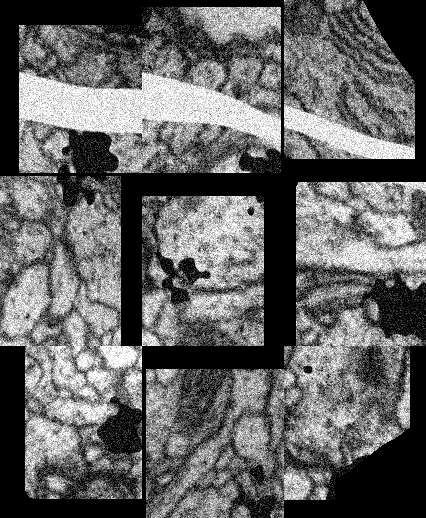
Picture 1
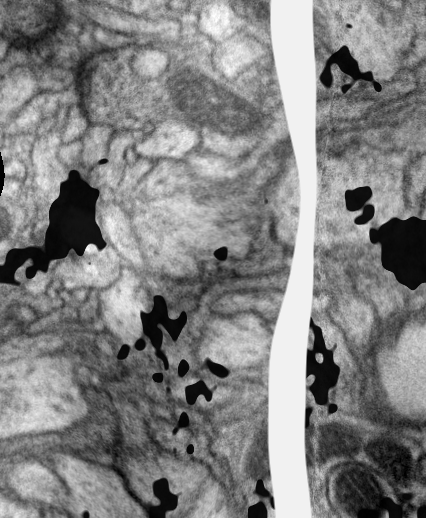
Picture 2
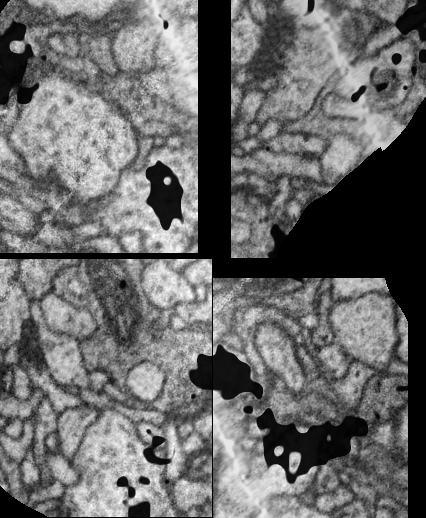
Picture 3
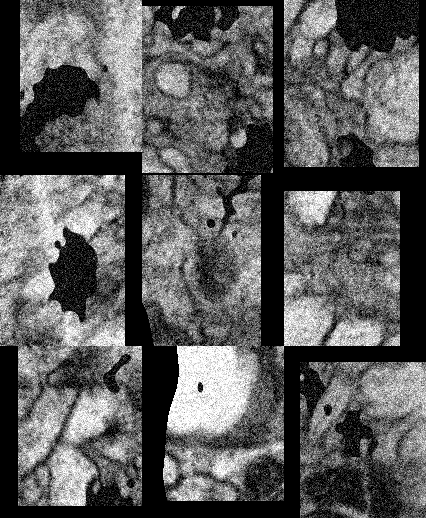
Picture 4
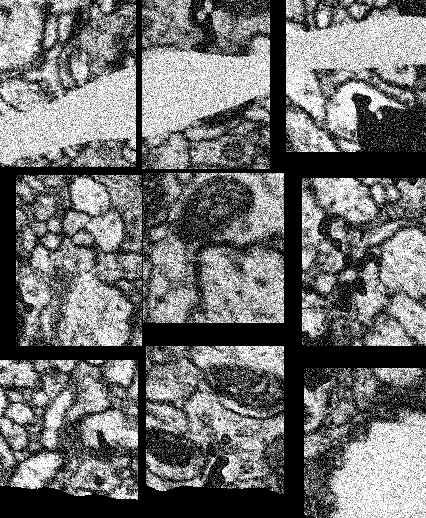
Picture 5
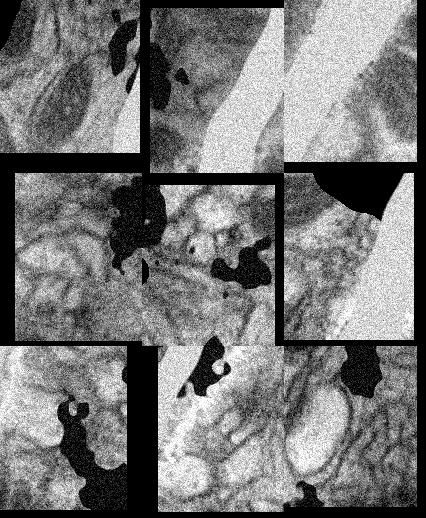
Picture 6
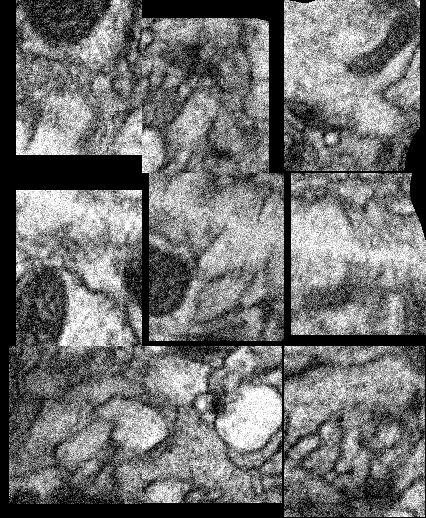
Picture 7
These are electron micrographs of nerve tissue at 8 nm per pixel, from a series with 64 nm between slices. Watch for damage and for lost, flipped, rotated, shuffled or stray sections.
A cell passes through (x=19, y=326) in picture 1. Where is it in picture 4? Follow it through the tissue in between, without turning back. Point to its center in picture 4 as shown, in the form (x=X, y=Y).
(x=94, y=415)

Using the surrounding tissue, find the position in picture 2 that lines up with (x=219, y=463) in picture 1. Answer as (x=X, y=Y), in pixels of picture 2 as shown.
(x=181, y=17)

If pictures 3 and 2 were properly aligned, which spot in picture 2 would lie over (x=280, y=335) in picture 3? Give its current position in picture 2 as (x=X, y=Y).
(x=227, y=413)

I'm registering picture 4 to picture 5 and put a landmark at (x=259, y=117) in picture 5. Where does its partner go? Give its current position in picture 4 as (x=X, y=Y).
(x=63, y=402)

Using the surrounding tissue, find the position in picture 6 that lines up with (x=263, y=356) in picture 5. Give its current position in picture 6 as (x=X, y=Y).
(x=98, y=110)

